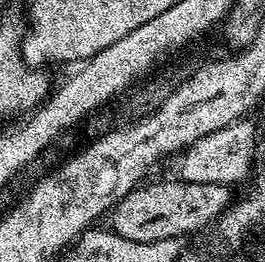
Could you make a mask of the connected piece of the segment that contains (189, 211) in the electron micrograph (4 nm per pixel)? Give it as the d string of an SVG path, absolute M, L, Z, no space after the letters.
M174 177L168 179L168 183L148 182L129 192L116 207L111 208L110 230L129 241L142 243L179 239L201 230L202 227L210 228L233 202L232 188L228 184L185 183Z

